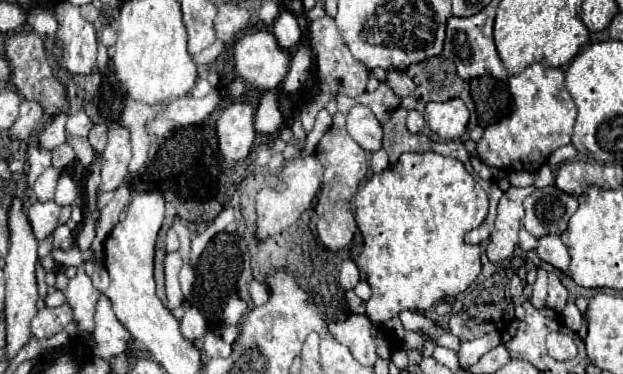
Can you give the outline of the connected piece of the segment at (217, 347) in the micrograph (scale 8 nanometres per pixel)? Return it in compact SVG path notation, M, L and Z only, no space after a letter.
M206 334L206 338L204 338L204 354L208 358L228 356L230 352L232 352L232 346L226 344L218 334Z

